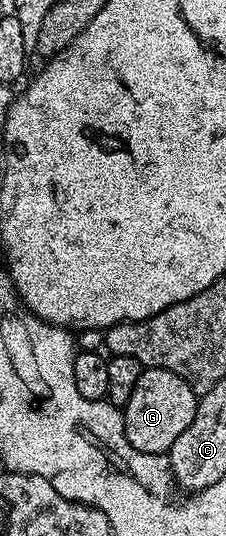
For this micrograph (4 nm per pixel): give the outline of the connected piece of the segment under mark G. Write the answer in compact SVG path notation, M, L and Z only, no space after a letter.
M142 368L139 383L135 383L131 399L127 399L123 406L127 443L131 443L135 451L168 454L175 439L179 439L179 435L191 427L198 400L195 390L183 379L179 379L179 375L166 369Z

